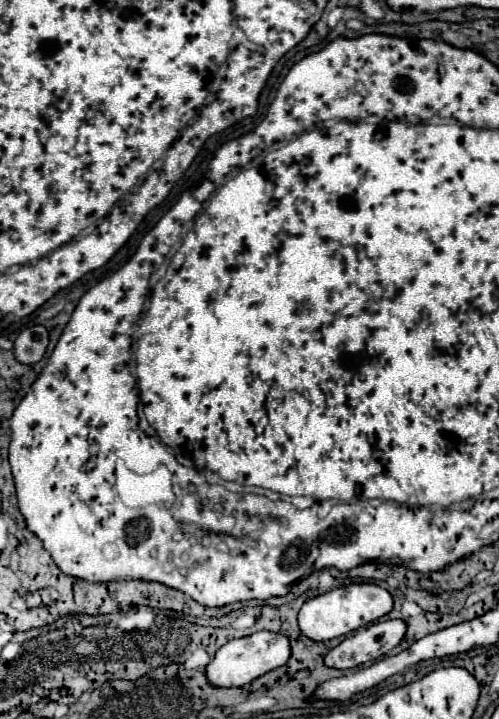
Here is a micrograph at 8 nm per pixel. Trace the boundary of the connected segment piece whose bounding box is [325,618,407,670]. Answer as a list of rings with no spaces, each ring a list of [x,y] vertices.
[[[381,620],[375,622],[353,636],[345,638],[339,646],[329,650],[325,656],[325,664],[331,668],[357,668],[365,662],[377,660],[391,652],[405,636],[407,624],[405,620]]]

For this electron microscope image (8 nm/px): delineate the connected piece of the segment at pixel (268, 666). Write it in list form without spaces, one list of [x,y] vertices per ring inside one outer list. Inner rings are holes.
[[[261,630],[245,638],[235,638],[225,646],[221,646],[207,666],[207,678],[213,686],[225,686],[225,688],[245,686],[251,680],[283,666],[289,660],[289,656],[291,656],[291,644],[285,634]]]

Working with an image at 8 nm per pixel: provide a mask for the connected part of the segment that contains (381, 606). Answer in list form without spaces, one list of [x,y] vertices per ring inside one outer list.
[[[357,582],[357,584],[347,584],[347,586],[337,586],[325,594],[319,594],[315,598],[309,598],[301,610],[299,610],[299,628],[305,636],[311,640],[333,640],[339,636],[345,636],[361,626],[367,626],[381,616],[389,614],[393,608],[393,598],[391,594],[369,582]]]

